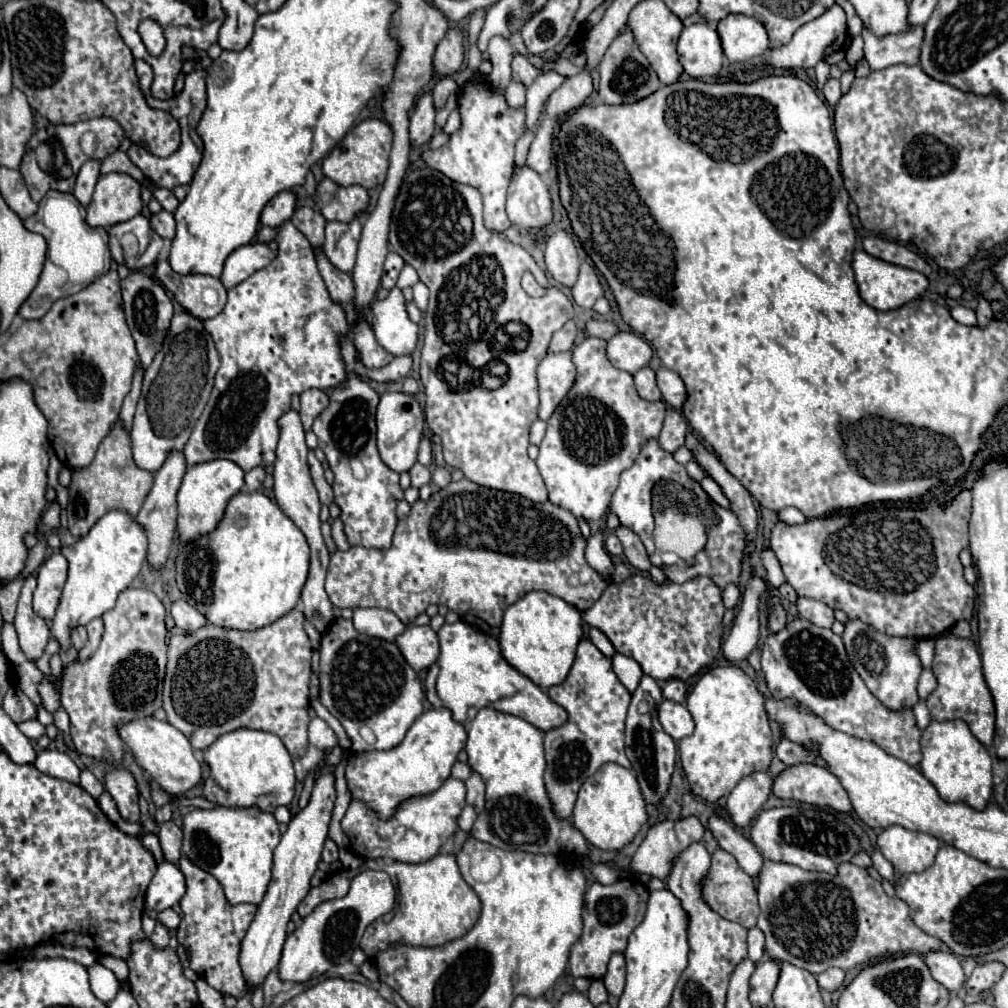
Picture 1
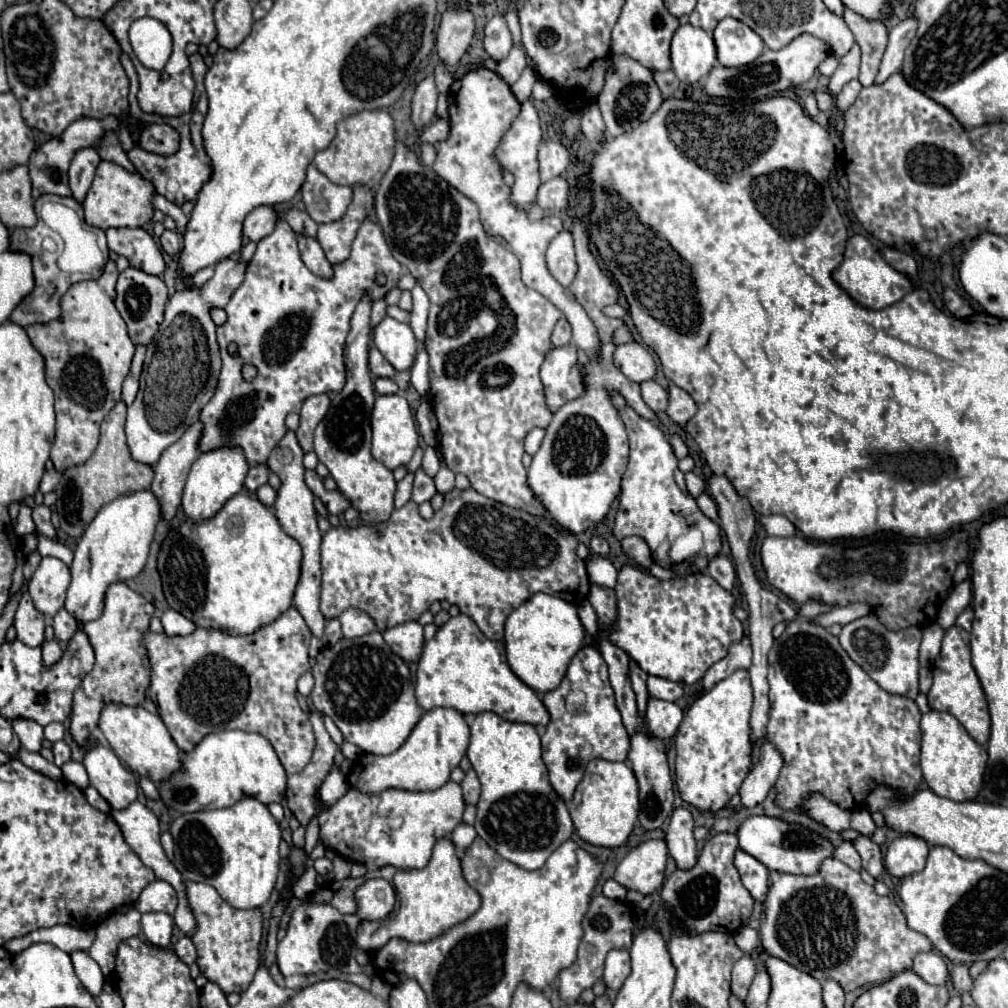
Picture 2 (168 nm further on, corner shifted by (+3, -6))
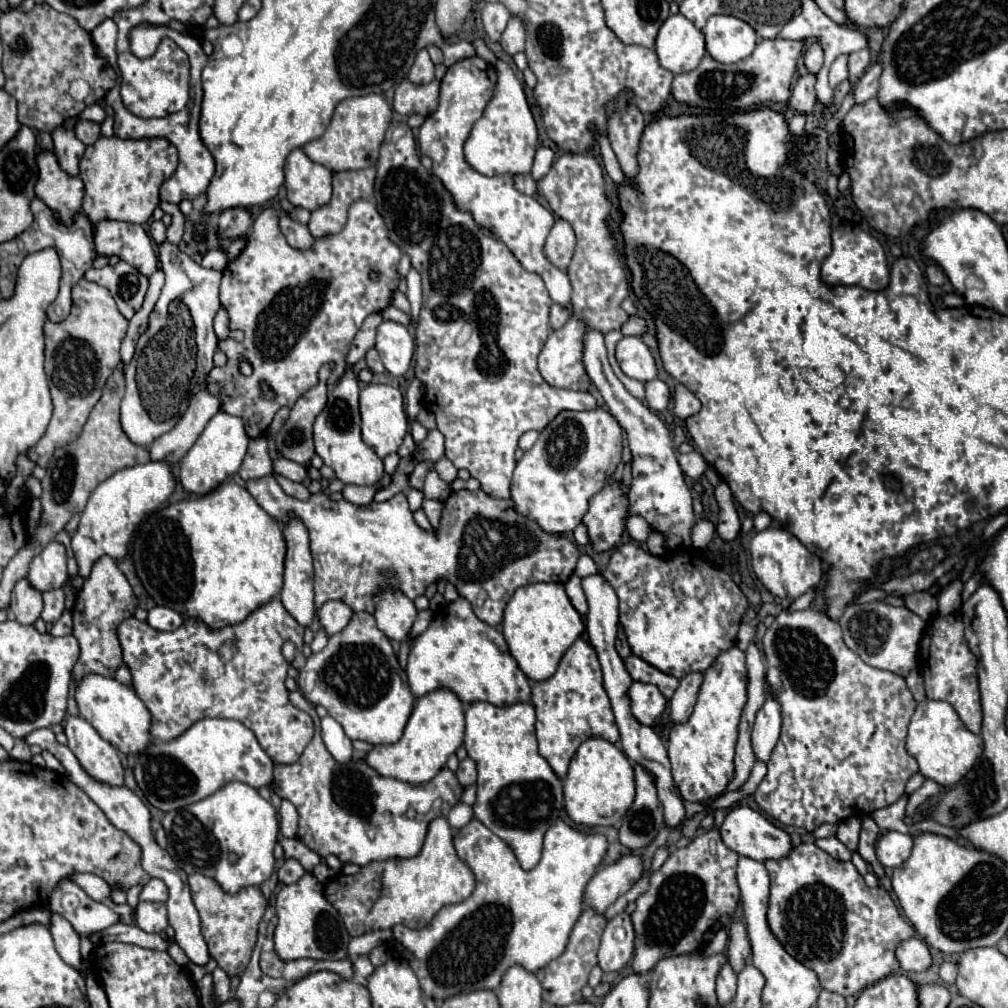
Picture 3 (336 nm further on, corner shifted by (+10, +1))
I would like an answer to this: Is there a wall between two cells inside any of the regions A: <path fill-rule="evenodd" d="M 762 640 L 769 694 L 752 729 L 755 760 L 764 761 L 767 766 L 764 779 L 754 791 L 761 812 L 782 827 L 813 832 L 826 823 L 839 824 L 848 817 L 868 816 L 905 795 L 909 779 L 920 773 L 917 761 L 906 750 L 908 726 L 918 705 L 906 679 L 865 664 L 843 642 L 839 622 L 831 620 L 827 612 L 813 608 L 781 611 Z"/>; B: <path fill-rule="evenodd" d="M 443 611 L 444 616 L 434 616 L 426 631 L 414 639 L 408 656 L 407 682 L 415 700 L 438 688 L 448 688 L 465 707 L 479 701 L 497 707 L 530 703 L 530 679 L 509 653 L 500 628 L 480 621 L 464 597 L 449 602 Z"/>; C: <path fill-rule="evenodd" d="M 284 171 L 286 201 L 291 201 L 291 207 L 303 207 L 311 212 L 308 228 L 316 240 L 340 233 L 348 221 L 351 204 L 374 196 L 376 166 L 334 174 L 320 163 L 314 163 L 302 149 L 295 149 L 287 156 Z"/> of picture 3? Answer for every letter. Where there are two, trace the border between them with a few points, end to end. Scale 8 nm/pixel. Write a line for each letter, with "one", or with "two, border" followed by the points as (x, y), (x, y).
A: two, border (768, 694), (778, 702), (781, 724), (776, 745), (772, 749), (766, 763)
B: one
C: two, border (333, 173), (332, 192), (329, 200), (311, 212)

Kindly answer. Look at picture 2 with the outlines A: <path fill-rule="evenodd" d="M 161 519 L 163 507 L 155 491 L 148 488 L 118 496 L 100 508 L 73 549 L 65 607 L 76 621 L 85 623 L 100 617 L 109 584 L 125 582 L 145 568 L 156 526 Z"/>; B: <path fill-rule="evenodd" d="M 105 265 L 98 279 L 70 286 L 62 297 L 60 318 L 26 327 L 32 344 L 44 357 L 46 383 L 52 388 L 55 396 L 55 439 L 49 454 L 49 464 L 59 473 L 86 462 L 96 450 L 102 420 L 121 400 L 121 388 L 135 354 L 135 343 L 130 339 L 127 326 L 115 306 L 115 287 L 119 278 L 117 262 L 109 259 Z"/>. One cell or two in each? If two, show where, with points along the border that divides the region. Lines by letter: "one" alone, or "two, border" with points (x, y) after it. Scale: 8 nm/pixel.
A: one
B: one

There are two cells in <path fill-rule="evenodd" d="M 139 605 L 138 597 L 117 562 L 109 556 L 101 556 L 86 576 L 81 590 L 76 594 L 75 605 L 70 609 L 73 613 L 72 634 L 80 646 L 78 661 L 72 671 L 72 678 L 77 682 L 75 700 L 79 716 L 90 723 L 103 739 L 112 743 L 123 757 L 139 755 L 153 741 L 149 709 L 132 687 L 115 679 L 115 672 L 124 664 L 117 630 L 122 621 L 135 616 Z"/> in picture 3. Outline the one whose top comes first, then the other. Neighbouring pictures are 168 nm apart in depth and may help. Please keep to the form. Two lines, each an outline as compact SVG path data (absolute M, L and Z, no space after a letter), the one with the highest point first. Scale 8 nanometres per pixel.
M101 556L95 562L90 574L82 583L81 590L76 594L75 605L70 609L73 613L73 636L80 646L78 661L72 671L72 678L79 682L87 675L101 675L104 678L115 678L115 672L123 662L122 647L117 630L122 621L135 616L140 605L138 597L120 571L116 561L109 556Z
M96 674L83 677L76 687L75 700L79 716L90 723L103 739L112 743L119 754L123 757L137 756L149 747L153 741L150 735L152 715L132 687L119 683L115 678L104 678Z

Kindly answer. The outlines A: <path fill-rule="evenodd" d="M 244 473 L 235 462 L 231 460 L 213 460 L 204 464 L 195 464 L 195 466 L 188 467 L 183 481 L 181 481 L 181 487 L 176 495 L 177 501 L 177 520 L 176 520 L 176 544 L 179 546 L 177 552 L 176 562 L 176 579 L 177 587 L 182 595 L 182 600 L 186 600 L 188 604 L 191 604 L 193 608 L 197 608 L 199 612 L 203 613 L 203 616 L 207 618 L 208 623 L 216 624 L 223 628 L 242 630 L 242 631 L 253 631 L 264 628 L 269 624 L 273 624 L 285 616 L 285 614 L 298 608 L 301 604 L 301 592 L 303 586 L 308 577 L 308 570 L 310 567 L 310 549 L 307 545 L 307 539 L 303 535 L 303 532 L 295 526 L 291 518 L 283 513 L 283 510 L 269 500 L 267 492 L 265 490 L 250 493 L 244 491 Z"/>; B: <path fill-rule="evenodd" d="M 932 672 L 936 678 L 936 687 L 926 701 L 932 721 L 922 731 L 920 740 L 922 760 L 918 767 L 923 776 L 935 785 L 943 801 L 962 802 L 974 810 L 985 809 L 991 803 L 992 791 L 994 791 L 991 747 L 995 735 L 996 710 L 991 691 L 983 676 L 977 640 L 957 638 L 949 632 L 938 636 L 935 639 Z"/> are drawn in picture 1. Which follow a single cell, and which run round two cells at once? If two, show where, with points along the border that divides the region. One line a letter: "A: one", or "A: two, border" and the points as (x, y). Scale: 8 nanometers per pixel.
A: two, border (243, 490), (238, 491), (228, 501), (221, 519), (211, 531), (189, 543), (179, 546)
B: two, border (932, 721), (962, 719), (972, 734), (990, 750)

